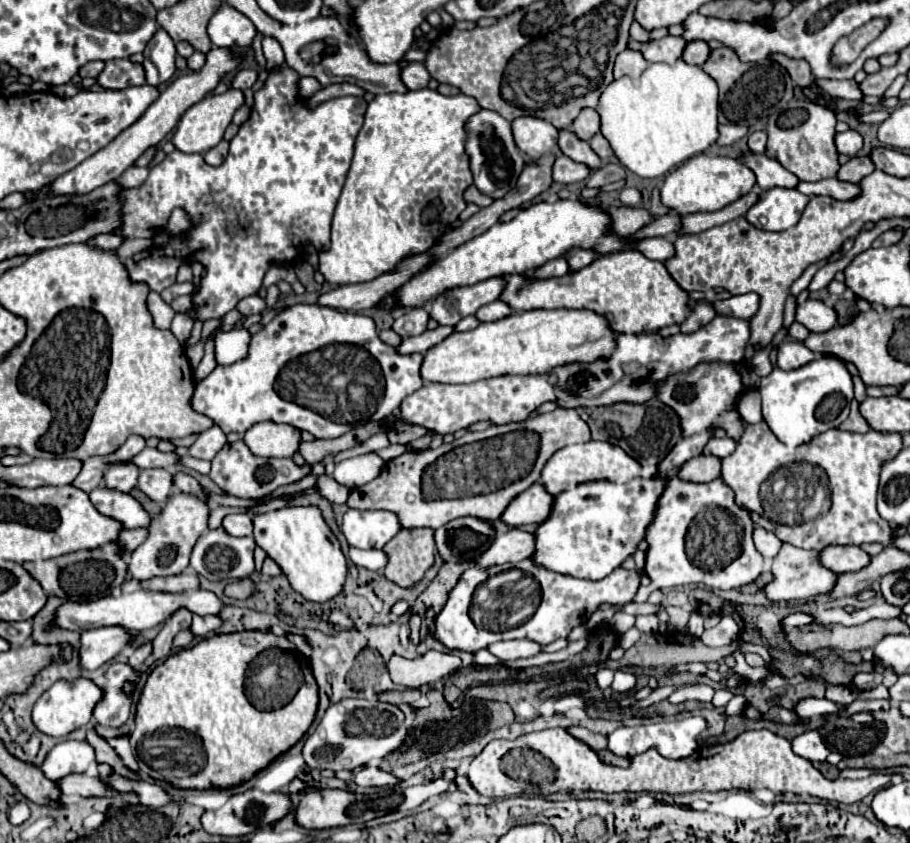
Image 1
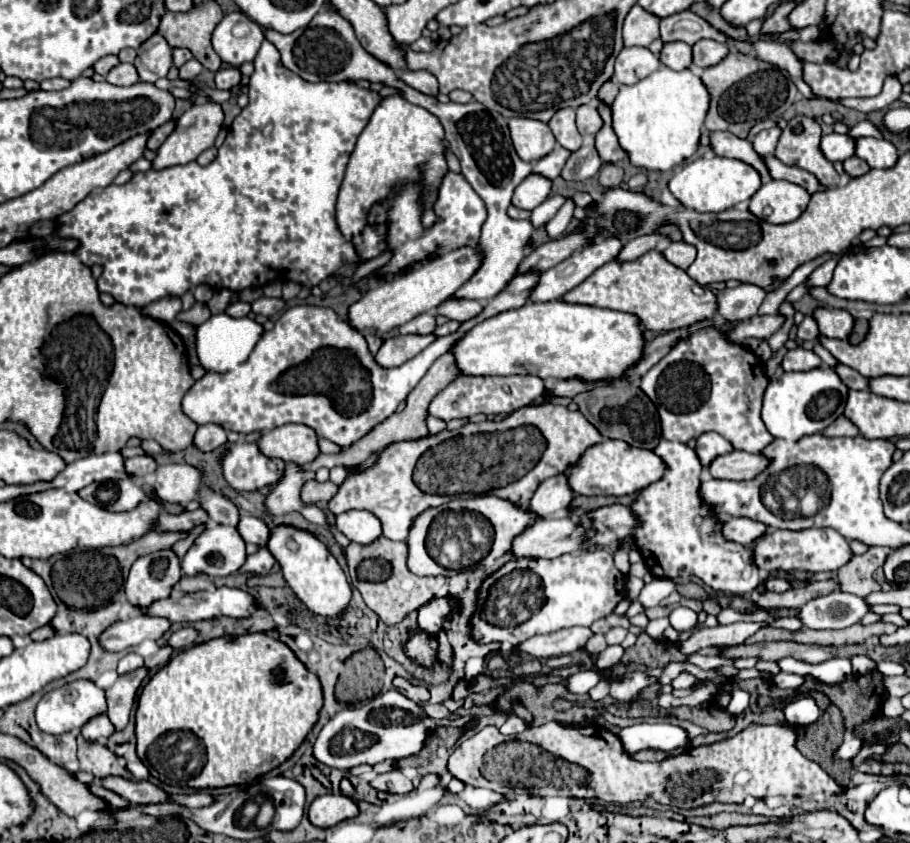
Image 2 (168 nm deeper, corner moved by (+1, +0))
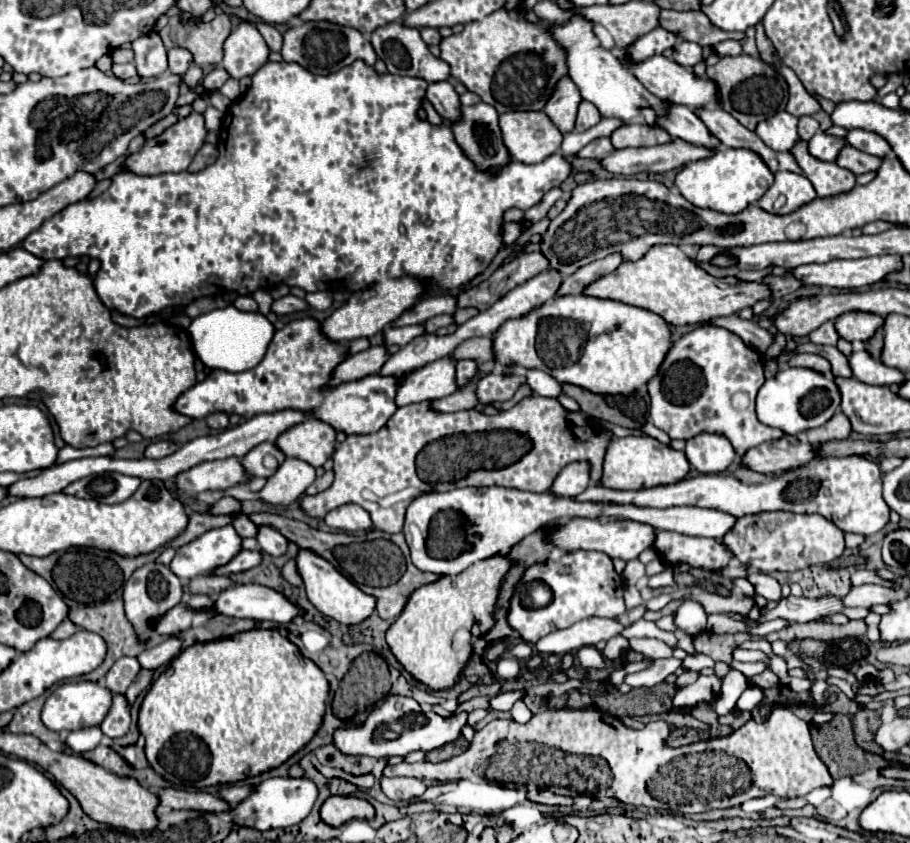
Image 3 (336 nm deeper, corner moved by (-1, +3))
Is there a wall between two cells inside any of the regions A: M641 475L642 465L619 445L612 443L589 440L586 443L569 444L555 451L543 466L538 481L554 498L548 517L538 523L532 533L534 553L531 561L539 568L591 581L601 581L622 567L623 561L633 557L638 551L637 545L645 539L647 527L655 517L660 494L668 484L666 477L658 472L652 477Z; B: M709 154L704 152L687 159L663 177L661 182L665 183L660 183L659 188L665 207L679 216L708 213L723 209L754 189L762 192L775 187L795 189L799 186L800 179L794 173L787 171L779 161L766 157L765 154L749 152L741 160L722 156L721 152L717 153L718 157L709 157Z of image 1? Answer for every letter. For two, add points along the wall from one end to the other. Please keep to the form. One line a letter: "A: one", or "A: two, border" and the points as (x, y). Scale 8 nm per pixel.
A: two, border (640, 476), (620, 481), (608, 479), (584, 480), (572, 484), (554, 496)
B: two, border (741, 159), (754, 175), (755, 188)

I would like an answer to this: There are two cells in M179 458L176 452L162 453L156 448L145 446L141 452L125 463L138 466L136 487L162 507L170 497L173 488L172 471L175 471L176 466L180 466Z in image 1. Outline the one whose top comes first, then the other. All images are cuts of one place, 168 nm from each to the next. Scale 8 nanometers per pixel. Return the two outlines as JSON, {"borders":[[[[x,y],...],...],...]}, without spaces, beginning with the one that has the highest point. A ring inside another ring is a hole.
{"borders":[[[[145,446],[141,452],[137,453],[137,455],[132,457],[129,461],[125,461],[125,463],[138,466],[138,470],[161,468],[175,471],[175,467],[180,466],[181,463],[179,458],[176,452],[162,453],[156,448]]],[[[161,468],[138,470],[136,487],[162,507],[173,488],[172,471]]]]}

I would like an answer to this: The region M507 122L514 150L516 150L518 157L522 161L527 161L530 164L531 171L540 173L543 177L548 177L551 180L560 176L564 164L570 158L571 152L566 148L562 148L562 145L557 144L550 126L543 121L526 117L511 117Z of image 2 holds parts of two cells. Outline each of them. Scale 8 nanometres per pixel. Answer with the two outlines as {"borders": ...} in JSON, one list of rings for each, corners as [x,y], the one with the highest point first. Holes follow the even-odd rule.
{"borders":[[[[511,117],[507,120],[512,145],[518,157],[530,166],[551,153],[557,144],[550,126],[543,121],[526,117]]],[[[556,144],[551,153],[548,153],[546,157],[542,157],[537,162],[533,162],[531,165],[531,171],[534,173],[540,173],[543,177],[548,179],[556,179],[561,175],[564,164],[570,158],[571,152],[566,148],[562,148],[562,145]]]]}

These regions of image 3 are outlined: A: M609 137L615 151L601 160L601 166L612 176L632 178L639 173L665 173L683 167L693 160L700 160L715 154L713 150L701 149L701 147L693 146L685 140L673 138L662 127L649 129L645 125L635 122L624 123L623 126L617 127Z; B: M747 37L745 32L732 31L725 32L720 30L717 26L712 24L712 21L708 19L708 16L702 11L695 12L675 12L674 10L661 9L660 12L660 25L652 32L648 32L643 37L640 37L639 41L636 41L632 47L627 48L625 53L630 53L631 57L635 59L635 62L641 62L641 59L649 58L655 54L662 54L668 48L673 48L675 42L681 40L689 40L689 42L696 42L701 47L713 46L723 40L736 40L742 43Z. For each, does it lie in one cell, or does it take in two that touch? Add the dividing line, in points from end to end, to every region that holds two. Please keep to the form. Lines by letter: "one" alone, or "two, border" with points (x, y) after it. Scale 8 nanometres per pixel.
A: two, border (674, 140), (667, 144), (639, 148), (627, 147), (615, 151)
B: two, border (659, 25), (673, 30), (679, 38)

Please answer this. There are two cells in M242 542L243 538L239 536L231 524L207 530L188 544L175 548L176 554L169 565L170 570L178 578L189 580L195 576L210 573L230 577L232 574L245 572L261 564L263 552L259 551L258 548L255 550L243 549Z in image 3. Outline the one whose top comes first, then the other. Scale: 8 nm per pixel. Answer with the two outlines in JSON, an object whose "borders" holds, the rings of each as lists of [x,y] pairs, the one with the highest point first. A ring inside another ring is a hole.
{"borders":[[[[231,524],[207,530],[188,544],[175,548],[170,570],[184,580],[213,573],[242,551],[242,542],[243,538]]],[[[258,548],[255,550],[242,549],[242,551],[239,552],[235,558],[232,558],[228,564],[213,570],[213,573],[230,577],[232,574],[239,574],[246,570],[250,570],[261,564],[261,562],[263,562],[263,552],[259,551]]]]}

